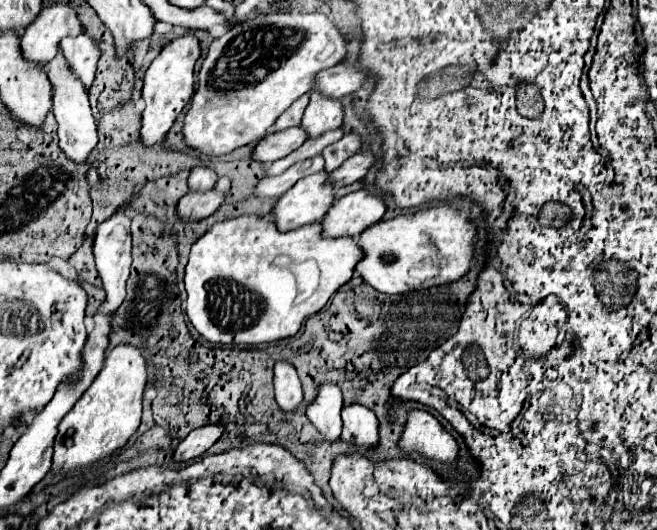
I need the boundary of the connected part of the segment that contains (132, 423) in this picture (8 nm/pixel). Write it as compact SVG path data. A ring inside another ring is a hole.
M118 345L104 361L96 381L82 393L72 411L60 421L54 441L52 465L58 471L88 467L100 459L114 455L136 433L142 415L142 391L146 385L146 361L138 347Z

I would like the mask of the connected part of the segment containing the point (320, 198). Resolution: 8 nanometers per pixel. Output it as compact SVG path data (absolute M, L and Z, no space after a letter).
M326 173L308 175L276 201L272 209L274 225L280 231L292 231L296 227L316 223L326 215L332 199L334 193L326 185Z

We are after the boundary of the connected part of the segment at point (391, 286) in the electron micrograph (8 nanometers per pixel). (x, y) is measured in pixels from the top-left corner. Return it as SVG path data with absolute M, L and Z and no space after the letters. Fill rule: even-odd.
M434 207L414 215L400 215L380 221L358 235L362 259L356 265L356 273L360 273L364 283L388 295L452 283L468 271L472 241L474 225L468 223L468 213L458 213L450 207Z

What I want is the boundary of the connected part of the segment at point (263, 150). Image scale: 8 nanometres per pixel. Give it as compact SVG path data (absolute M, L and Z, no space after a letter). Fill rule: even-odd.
M300 127L270 133L264 139L260 139L252 149L252 161L260 161L260 163L278 161L288 153L292 153L294 149L298 149L304 141L306 141L306 133Z

